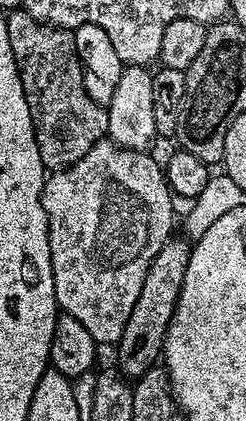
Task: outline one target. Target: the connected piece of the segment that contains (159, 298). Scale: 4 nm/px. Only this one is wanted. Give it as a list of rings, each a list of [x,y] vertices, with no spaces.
[[[171,235],[156,251],[156,259],[148,267],[148,275],[144,275],[144,287],[140,287],[140,299],[136,299],[136,307],[132,307],[132,315],[124,327],[124,335],[120,335],[116,346],[118,352],[117,368],[123,377],[136,379],[144,375],[153,365],[159,364],[166,347],[168,327],[172,323],[172,315],[180,299],[180,287],[184,285],[184,271],[188,271],[191,242],[179,235]]]

